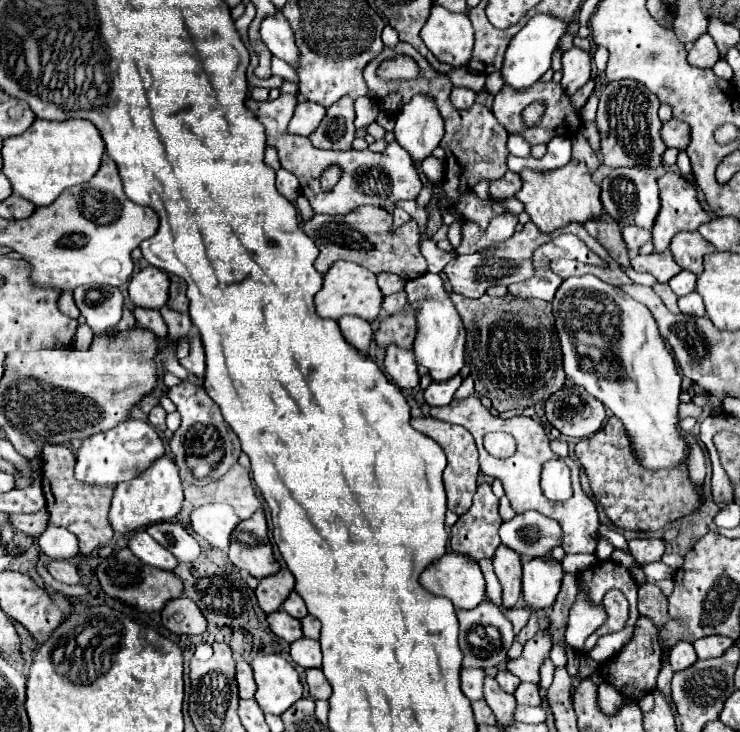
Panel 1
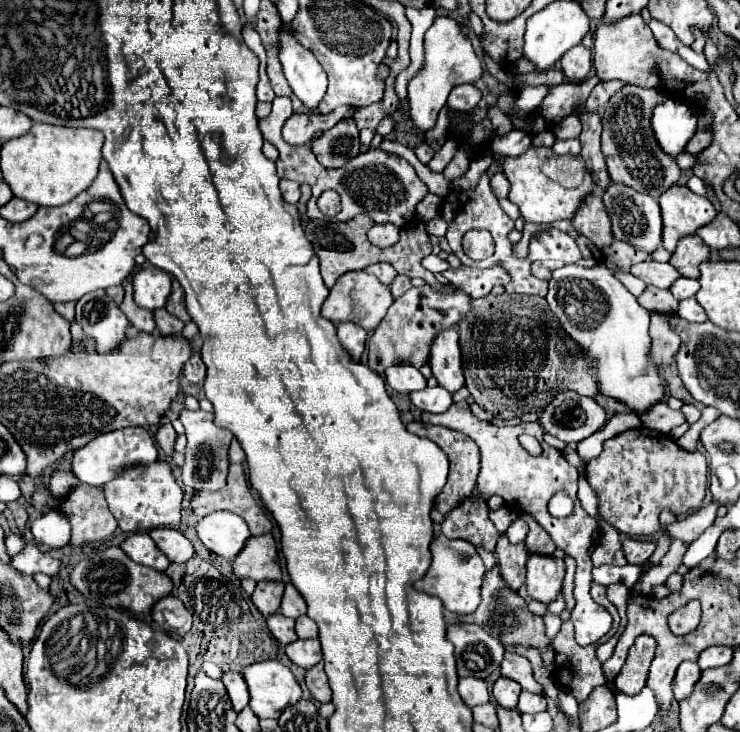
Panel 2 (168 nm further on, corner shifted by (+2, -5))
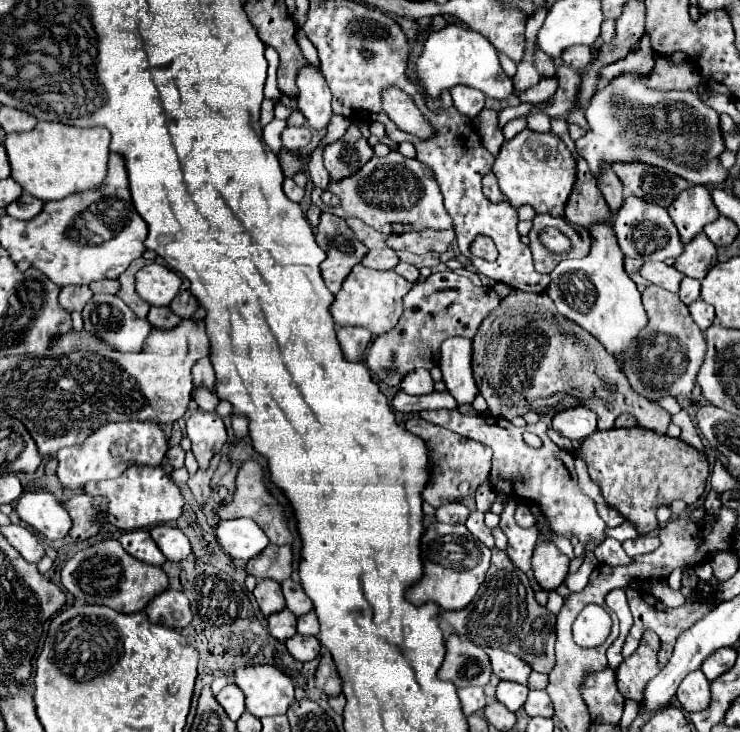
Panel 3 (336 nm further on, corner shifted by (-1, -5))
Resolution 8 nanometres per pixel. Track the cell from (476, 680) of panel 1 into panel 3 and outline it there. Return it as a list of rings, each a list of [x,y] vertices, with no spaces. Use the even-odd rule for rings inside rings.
[[[463,687],[463,689],[459,689],[459,699],[461,699],[465,715],[479,713],[485,707],[483,687]]]

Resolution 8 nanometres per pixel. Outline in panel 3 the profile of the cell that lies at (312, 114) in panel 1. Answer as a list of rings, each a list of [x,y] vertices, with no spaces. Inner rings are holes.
[[[287,127],[281,135],[283,139],[283,147],[291,149],[291,151],[301,151],[307,147],[307,143],[311,141],[311,131],[309,127]]]

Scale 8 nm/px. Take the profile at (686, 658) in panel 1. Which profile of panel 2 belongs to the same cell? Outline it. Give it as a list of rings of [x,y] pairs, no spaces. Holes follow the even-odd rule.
[[[684,661],[678,667],[674,683],[672,683],[672,691],[674,691],[676,701],[682,701],[682,699],[690,697],[690,691],[694,691],[694,685],[698,683],[700,673],[702,673],[702,669],[692,661]]]

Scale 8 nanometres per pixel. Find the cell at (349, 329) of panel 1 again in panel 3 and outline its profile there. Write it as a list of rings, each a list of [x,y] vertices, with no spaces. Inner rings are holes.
[[[337,327],[337,339],[349,361],[361,361],[373,335],[363,327]]]

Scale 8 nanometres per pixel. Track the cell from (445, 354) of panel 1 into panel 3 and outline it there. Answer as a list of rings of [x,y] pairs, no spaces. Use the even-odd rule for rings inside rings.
[[[449,337],[441,345],[439,369],[447,391],[457,403],[473,403],[477,385],[471,371],[471,341],[465,337]]]

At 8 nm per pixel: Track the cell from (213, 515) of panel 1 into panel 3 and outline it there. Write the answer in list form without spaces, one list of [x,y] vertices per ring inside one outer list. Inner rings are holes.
[[[249,519],[219,521],[215,527],[215,537],[229,557],[243,561],[259,555],[269,545],[269,539],[259,525]]]

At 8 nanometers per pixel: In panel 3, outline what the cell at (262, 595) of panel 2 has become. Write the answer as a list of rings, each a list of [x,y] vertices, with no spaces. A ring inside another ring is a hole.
[[[259,579],[253,595],[255,595],[257,605],[265,617],[285,609],[285,597],[283,597],[281,585],[273,579]]]

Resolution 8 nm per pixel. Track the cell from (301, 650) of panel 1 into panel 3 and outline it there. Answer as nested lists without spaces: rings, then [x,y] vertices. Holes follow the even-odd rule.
[[[293,635],[287,643],[287,651],[297,659],[297,661],[313,661],[319,657],[321,643],[317,637],[307,637],[307,635]]]

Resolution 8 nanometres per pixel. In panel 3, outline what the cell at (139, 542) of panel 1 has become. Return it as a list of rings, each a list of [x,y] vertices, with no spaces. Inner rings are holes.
[[[129,531],[125,535],[121,535],[119,543],[123,545],[123,549],[133,555],[135,559],[149,563],[149,565],[163,565],[167,559],[161,553],[161,549],[155,545],[153,537],[149,535],[149,531]]]

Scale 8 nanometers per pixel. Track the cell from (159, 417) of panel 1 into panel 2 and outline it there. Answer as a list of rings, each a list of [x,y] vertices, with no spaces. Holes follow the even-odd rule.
[[[168,423],[168,425],[162,425],[160,429],[158,429],[158,433],[156,433],[156,441],[158,441],[158,445],[162,447],[162,451],[166,453],[166,455],[172,455],[174,453],[174,441],[176,441],[176,431],[174,431],[174,427]]]

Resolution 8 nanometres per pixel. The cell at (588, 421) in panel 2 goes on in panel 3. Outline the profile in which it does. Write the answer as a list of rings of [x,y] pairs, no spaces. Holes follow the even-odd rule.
[[[575,405],[555,413],[553,429],[571,441],[581,441],[597,431],[597,415],[585,405]]]

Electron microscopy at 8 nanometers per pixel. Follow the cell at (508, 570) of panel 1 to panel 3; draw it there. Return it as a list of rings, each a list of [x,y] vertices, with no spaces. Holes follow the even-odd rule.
[[[509,499],[503,505],[501,523],[499,523],[499,527],[503,529],[503,533],[509,539],[505,553],[509,555],[509,559],[513,561],[513,565],[517,569],[521,569],[523,573],[527,573],[531,569],[531,555],[533,555],[533,549],[537,545],[537,529],[535,527],[521,529],[515,523],[513,513],[515,513],[515,501]]]

